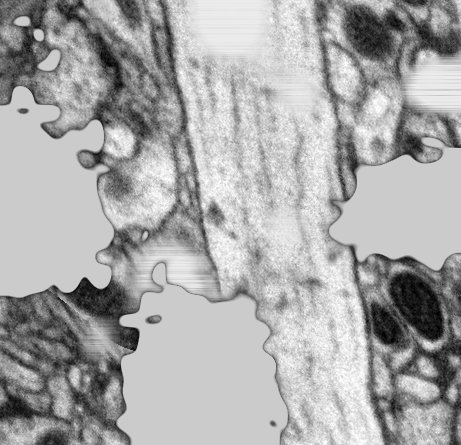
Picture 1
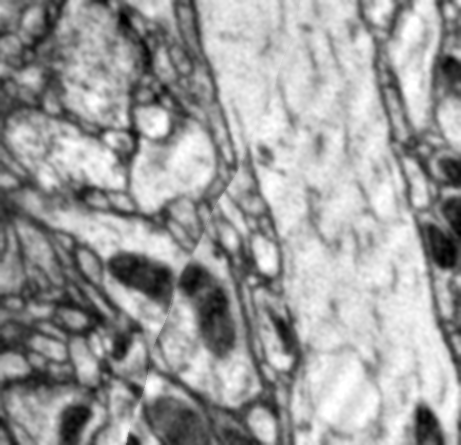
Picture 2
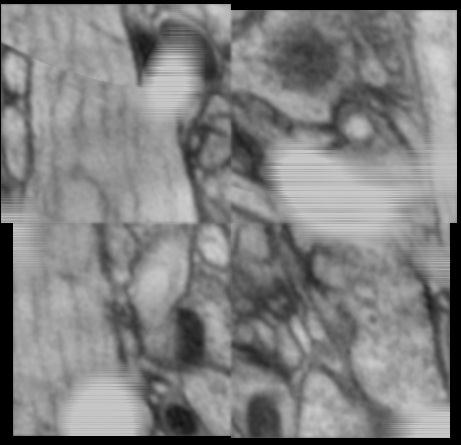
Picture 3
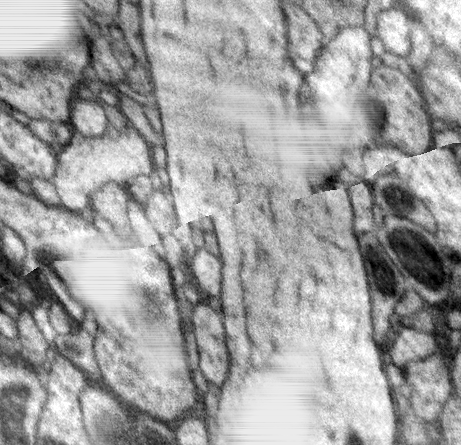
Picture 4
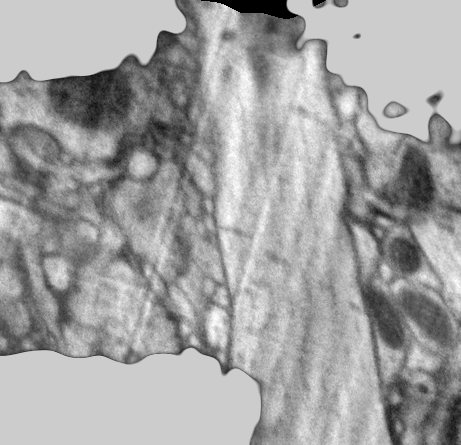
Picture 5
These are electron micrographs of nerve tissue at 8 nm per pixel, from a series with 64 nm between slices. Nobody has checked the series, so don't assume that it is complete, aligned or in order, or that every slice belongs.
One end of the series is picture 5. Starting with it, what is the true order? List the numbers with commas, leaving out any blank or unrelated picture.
5, 3, 4, 2, 1

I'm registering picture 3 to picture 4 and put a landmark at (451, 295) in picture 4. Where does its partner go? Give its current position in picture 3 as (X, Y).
(223, 87)

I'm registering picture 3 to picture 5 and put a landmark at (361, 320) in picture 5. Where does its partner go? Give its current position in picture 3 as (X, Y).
(125, 53)

